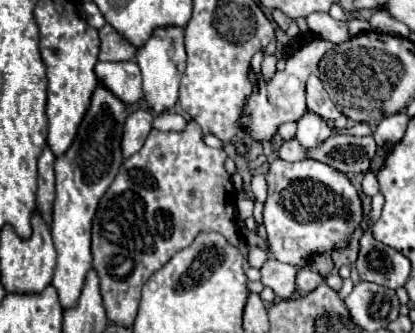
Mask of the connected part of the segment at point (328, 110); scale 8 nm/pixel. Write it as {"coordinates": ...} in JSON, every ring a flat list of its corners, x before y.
{"coordinates":[[315,74,309,76,309,80,307,80,307,108,317,112,319,116,323,116,325,120,337,120,341,116,341,112,331,102,329,94,325,92,321,80]]}

